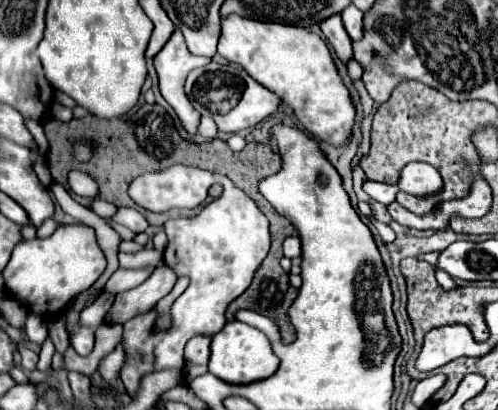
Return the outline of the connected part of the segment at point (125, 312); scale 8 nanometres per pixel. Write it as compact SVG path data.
M165 264L157 266L153 276L149 276L141 286L115 296L113 308L107 314L107 322L125 324L135 316L151 312L157 306L157 302L171 292L173 286L175 286L175 272Z

